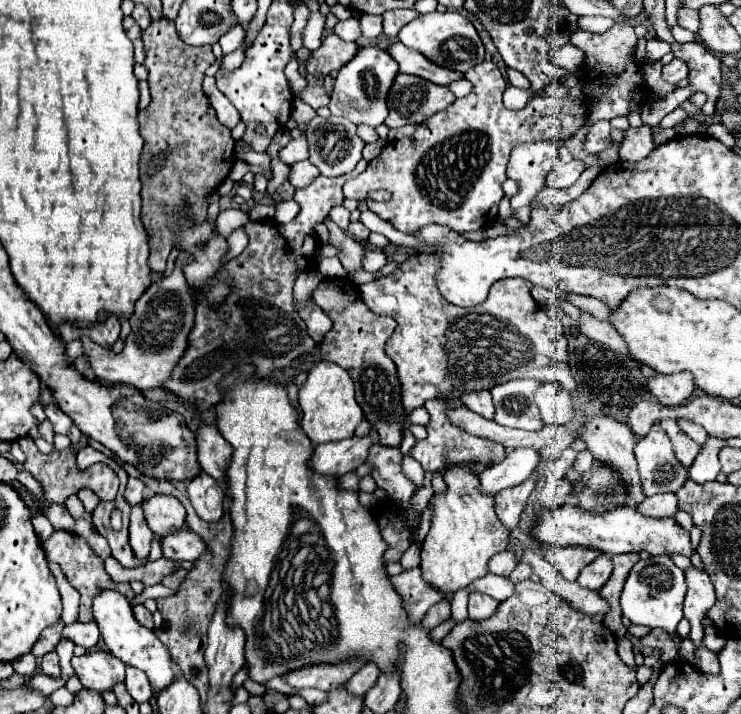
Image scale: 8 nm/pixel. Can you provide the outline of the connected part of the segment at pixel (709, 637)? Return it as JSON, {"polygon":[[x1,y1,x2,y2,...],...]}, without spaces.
{"polygon":[[708,617,702,621,704,627,703,645,715,653,719,653,725,647,725,637,721,637,721,633,717,629,713,629,713,624]]}

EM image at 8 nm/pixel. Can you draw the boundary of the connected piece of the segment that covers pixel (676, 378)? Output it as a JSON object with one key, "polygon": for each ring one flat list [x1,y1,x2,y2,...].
{"polygon":[[653,373,653,377,649,377,647,383,651,393,663,405,681,405,695,389,691,373,673,373,673,375]]}

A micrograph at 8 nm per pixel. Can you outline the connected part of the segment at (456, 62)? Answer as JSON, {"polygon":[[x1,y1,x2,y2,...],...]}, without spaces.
{"polygon":[[435,11,435,13,427,13,427,15,417,17,415,21,407,23,399,31,399,41,405,47,423,53,433,63,445,65,449,69,457,69,461,73,469,71,473,65,477,65,477,61,483,61,483,55,485,55,483,43,479,39,473,23,467,17,463,17,461,13,457,13,457,11,445,11,445,13]]}

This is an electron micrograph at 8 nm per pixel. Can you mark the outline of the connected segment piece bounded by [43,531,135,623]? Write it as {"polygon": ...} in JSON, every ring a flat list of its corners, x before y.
{"polygon":[[53,531,53,535,43,543,43,551,45,551,45,557,47,557,47,559,57,561,57,563,61,565,61,571,65,573,67,581,69,581,69,583,79,591,79,595,81,595,81,605,79,605,79,617,77,617,77,621,81,621,81,623,93,621,91,603,93,603,95,595,101,593,101,591,107,591,107,589,109,589,109,591,117,591,117,593,121,593,129,603,133,601,135,593,133,593,133,589,129,587,129,583,115,583,115,581,111,581,111,577,107,575,107,571,105,571,105,567,103,567,103,559,97,557,97,555,89,549,89,545,87,545,81,537,77,537,75,533]]}

